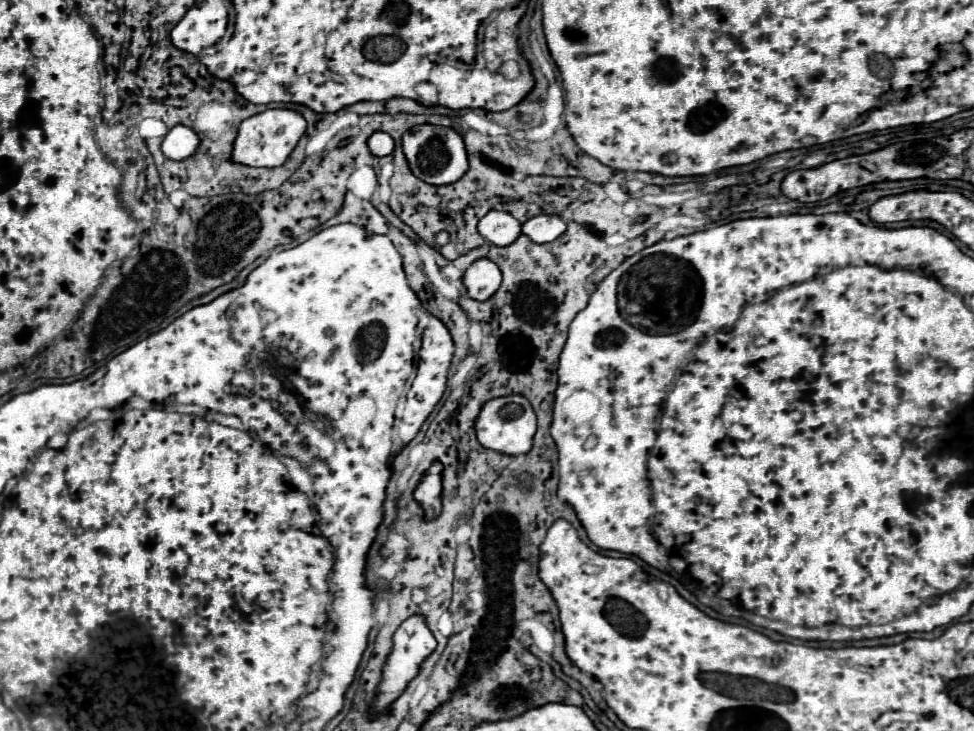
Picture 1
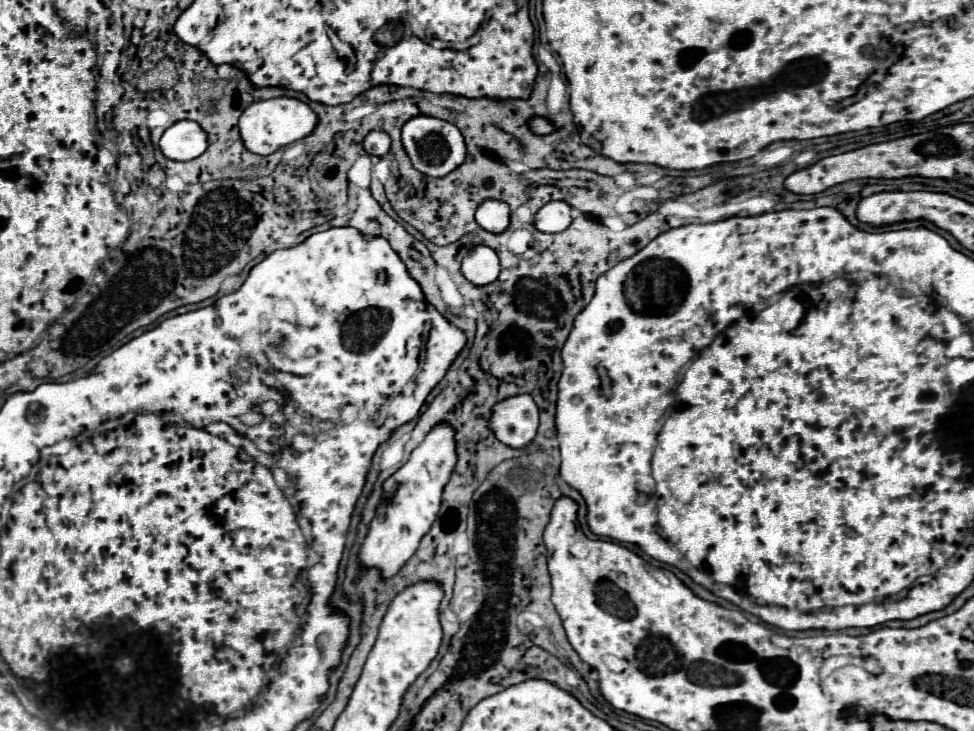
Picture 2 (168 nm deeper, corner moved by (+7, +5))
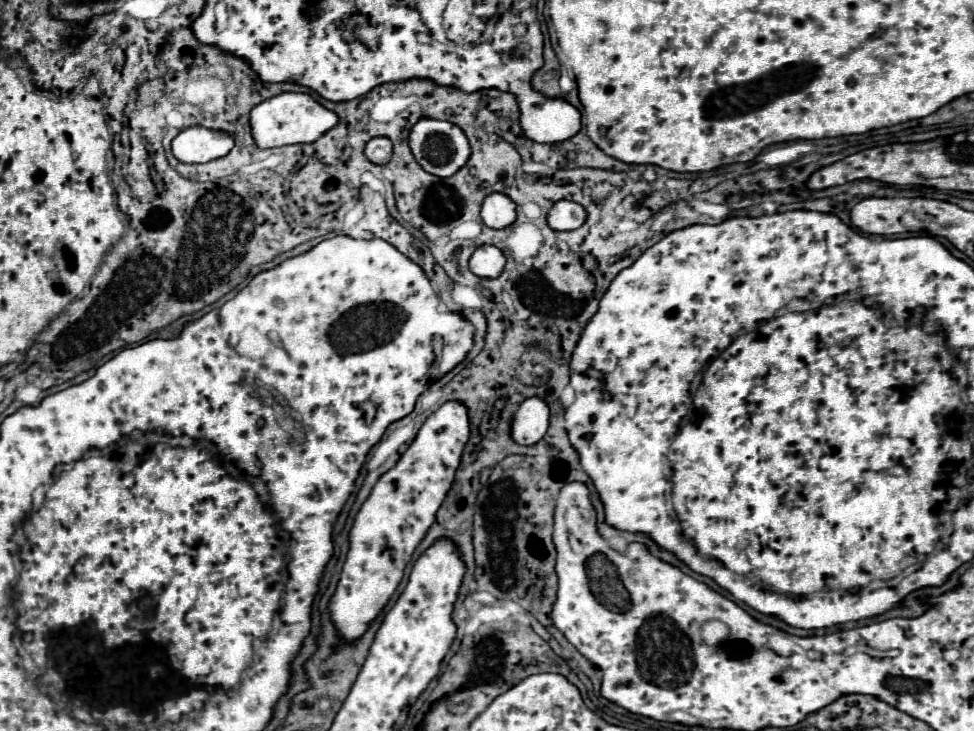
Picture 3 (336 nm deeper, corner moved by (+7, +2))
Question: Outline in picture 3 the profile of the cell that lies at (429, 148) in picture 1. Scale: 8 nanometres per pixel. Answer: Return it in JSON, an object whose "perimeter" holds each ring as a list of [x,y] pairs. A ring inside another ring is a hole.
{"perimeter":[[[420,119],[412,131],[410,131],[410,149],[416,157],[416,161],[420,163],[420,167],[436,177],[450,177],[454,175],[460,167],[464,167],[464,163],[470,157],[470,145],[468,139],[464,135],[464,131],[448,121],[438,121],[438,119]]]}

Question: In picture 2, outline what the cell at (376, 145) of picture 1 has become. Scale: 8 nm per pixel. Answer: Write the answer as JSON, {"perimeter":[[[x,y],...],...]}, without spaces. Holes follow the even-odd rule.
{"perimeter":[[[372,130],[364,138],[364,150],[374,156],[382,156],[390,150],[390,136],[384,130]]]}

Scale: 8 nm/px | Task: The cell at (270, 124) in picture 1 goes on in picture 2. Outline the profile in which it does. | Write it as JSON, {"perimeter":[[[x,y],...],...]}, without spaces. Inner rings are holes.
{"perimeter":[[[272,98],[272,100],[262,100],[262,102],[254,102],[250,104],[238,122],[240,128],[240,138],[244,142],[244,146],[260,156],[268,156],[274,154],[276,150],[280,150],[282,146],[288,146],[304,136],[308,136],[316,126],[316,114],[310,110],[308,104],[296,100],[296,98]]]}

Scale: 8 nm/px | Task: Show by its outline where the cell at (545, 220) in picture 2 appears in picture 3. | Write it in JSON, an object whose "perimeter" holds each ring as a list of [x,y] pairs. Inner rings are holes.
{"perimeter":[[[558,201],[548,213],[548,225],[556,231],[578,229],[586,221],[586,209],[574,201]]]}

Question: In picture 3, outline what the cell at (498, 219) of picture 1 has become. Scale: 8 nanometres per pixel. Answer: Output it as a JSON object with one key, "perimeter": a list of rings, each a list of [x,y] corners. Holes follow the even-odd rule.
{"perimeter":[[[490,193],[482,203],[482,221],[492,229],[504,229],[516,221],[516,203],[504,193]]]}

